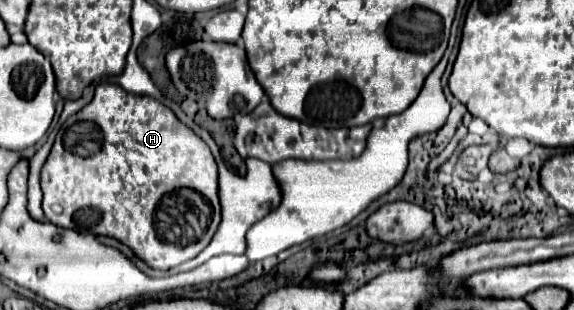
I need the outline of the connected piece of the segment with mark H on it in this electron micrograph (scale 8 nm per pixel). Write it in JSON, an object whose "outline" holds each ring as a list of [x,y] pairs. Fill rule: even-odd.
{"outline":[[[99,84],[93,100],[83,110],[79,110],[77,114],[67,118],[67,122],[59,128],[55,144],[51,148],[51,154],[41,170],[41,188],[43,188],[43,212],[49,218],[49,222],[53,222],[55,226],[61,226],[61,228],[71,228],[81,234],[89,234],[89,236],[105,234],[105,236],[117,238],[123,244],[127,244],[129,248],[133,248],[133,252],[141,260],[145,260],[151,268],[157,268],[157,270],[169,270],[169,268],[175,268],[175,266],[195,258],[211,242],[211,238],[221,222],[221,206],[219,206],[219,196],[217,196],[219,194],[217,164],[215,164],[215,158],[213,158],[209,146],[159,100],[155,100],[151,96],[131,94],[117,84]]]}

